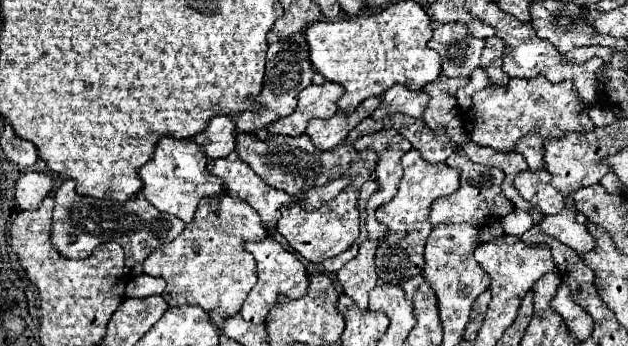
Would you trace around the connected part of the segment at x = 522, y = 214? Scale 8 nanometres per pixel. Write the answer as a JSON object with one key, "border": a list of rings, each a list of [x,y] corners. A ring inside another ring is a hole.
{"border":[[[517,207],[499,221],[507,235],[517,235],[517,237],[521,237],[525,231],[529,231],[533,227],[533,217],[529,215],[529,211],[523,211]]]}

